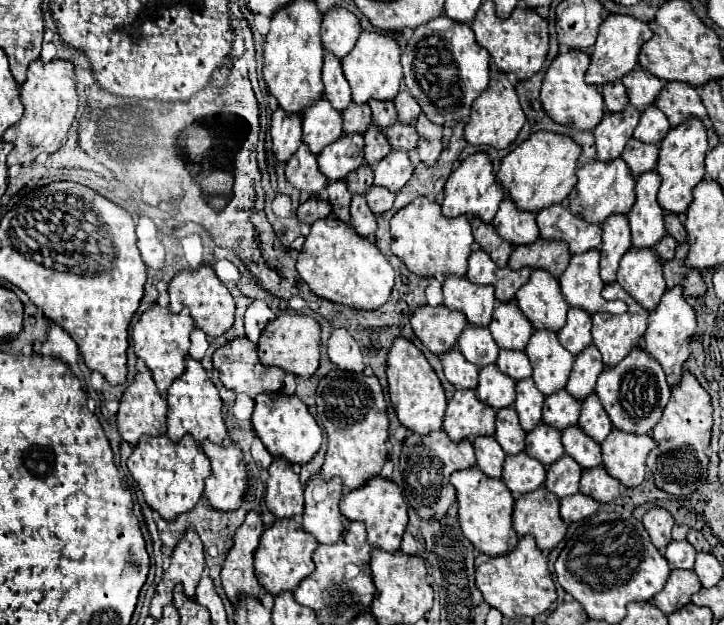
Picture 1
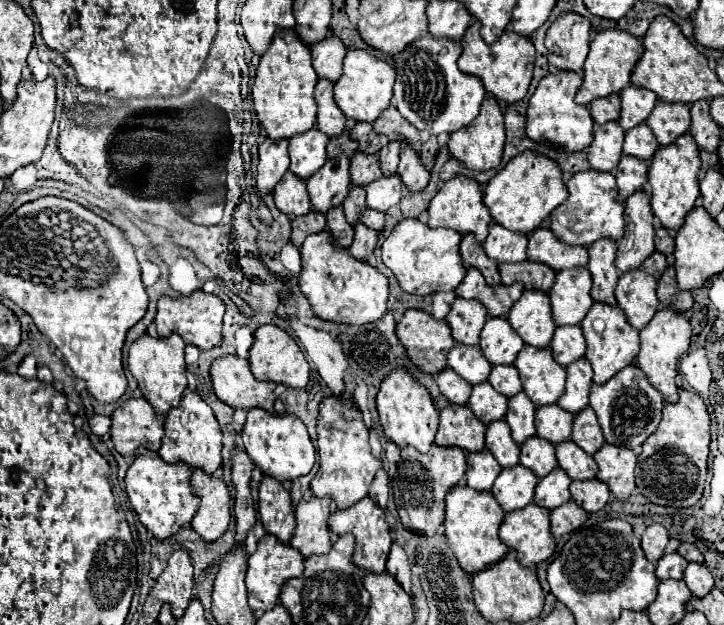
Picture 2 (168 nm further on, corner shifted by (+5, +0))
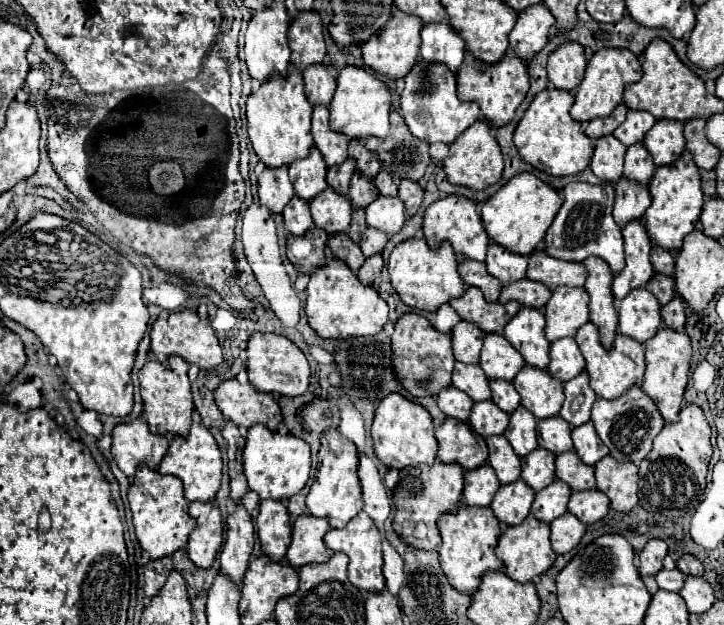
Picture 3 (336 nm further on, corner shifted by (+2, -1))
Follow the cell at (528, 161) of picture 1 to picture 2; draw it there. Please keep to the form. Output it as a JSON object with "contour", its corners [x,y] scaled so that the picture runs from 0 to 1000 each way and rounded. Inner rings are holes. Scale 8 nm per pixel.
{"contour":[[[735,242],[713,248],[691,277],[674,290],[669,302],[669,328],[674,331],[680,354],[724,376],[738,373],[782,315],[785,306],[776,290],[773,267],[762,254],[740,248]]]}

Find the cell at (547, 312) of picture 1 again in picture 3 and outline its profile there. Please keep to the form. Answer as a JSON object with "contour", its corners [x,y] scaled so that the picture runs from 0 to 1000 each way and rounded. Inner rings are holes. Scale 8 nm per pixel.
{"contour":[[[722,490],[714,506],[703,512],[695,538],[720,563],[728,582],[756,589],[758,544],[753,538],[753,502],[747,496]]]}

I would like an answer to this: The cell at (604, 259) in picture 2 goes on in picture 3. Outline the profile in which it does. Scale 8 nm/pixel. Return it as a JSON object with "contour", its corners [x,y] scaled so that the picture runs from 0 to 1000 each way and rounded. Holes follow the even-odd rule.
{"contour":[[[827,410],[808,413],[808,426],[814,435],[808,464],[814,467],[816,477],[814,512],[827,522],[833,554],[844,554],[852,534],[852,490],[849,490],[849,474],[844,470],[847,435]]]}

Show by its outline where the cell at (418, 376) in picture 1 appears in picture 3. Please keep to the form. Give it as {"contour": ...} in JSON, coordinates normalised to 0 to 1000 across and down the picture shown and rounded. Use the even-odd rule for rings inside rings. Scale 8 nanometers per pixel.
{"contour":[[[537,630],[535,637],[526,640],[523,653],[518,656],[518,672],[512,682],[512,698],[515,698],[515,710],[518,710],[518,726],[540,749],[562,749],[562,746],[573,746],[573,742],[598,742],[601,736],[601,720],[604,720],[604,707],[601,707],[601,682],[598,682],[598,669],[595,662],[557,637],[554,630]]]}

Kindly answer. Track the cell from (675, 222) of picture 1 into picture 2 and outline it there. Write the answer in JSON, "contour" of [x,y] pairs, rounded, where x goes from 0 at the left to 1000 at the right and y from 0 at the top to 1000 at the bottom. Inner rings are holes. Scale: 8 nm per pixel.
{"contour":[[[917,363],[906,366],[903,389],[906,389],[906,402],[909,405],[914,405],[920,411],[928,411],[928,405],[931,405],[931,382],[928,382],[928,376]]]}

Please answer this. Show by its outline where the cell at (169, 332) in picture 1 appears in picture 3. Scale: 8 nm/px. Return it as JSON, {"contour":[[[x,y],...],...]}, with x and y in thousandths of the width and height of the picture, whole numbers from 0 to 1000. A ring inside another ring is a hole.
{"contour":[[[233,573],[231,582],[220,576],[203,576],[200,586],[192,592],[192,611],[195,611],[195,637],[200,650],[200,666],[206,688],[211,694],[253,694],[258,698],[264,682],[264,659],[267,659],[267,637],[264,637],[264,618],[258,605],[261,579],[253,579],[253,573]]]}

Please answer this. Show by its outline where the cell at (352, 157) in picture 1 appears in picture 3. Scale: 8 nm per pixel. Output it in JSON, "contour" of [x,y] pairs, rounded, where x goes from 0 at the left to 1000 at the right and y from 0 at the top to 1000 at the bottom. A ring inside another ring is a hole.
{"contour":[[[460,301],[446,304],[446,310],[438,310],[430,323],[430,342],[435,362],[446,365],[452,374],[479,371],[485,355],[485,323],[479,314],[471,314]]]}

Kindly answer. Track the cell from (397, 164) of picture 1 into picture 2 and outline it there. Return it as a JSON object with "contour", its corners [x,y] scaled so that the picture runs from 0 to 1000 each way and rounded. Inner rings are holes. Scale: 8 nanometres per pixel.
{"contour":[[[550,280],[525,283],[522,290],[514,290],[514,296],[506,299],[506,328],[525,341],[533,341],[539,331],[550,328],[555,315],[558,302]]]}

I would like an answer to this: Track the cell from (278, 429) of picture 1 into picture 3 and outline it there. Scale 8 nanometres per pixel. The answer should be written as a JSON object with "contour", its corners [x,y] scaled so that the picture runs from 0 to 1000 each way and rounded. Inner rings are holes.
{"contour":[[[347,682],[341,691],[341,710],[336,717],[336,749],[344,771],[344,784],[358,787],[363,800],[402,797],[427,768],[430,717],[419,701],[410,701],[405,694],[385,694],[369,688],[369,682]]]}

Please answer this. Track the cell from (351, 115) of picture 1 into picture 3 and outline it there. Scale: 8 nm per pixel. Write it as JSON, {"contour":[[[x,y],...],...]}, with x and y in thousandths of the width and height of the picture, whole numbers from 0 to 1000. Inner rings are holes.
{"contour":[[[479,253],[474,262],[454,269],[452,294],[457,301],[463,301],[468,310],[479,310],[482,307],[482,288],[485,288],[488,275],[490,275],[490,259],[485,259],[485,253]]]}

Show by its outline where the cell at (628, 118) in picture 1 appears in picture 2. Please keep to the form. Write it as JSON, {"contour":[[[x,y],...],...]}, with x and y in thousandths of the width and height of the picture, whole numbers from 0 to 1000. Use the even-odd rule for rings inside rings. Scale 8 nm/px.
{"contour":[[[851,194],[829,200],[820,210],[820,226],[812,235],[812,258],[820,274],[848,274],[859,251],[862,210]]]}

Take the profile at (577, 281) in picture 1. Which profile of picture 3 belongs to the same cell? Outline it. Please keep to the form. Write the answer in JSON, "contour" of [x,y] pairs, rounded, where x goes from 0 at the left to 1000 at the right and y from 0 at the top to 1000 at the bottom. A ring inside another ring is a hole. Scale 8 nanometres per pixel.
{"contour":[[[772,458],[772,464],[764,464],[761,480],[753,486],[753,509],[753,534],[758,547],[794,538],[797,525],[814,515],[811,467],[805,461]]]}

